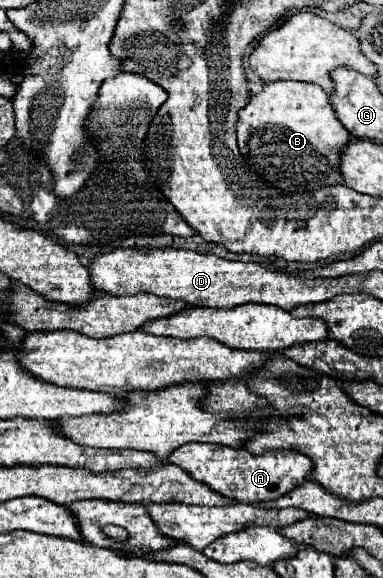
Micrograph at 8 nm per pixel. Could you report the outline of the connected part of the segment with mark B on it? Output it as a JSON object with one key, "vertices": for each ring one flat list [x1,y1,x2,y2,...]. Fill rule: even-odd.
{"vertices":[[264,82,258,94,252,94,248,104,238,112,238,148,248,166,270,184,310,184,310,190,326,184,342,184,338,170,340,150,350,142,350,132,336,118,328,94,314,84,302,82]]}

